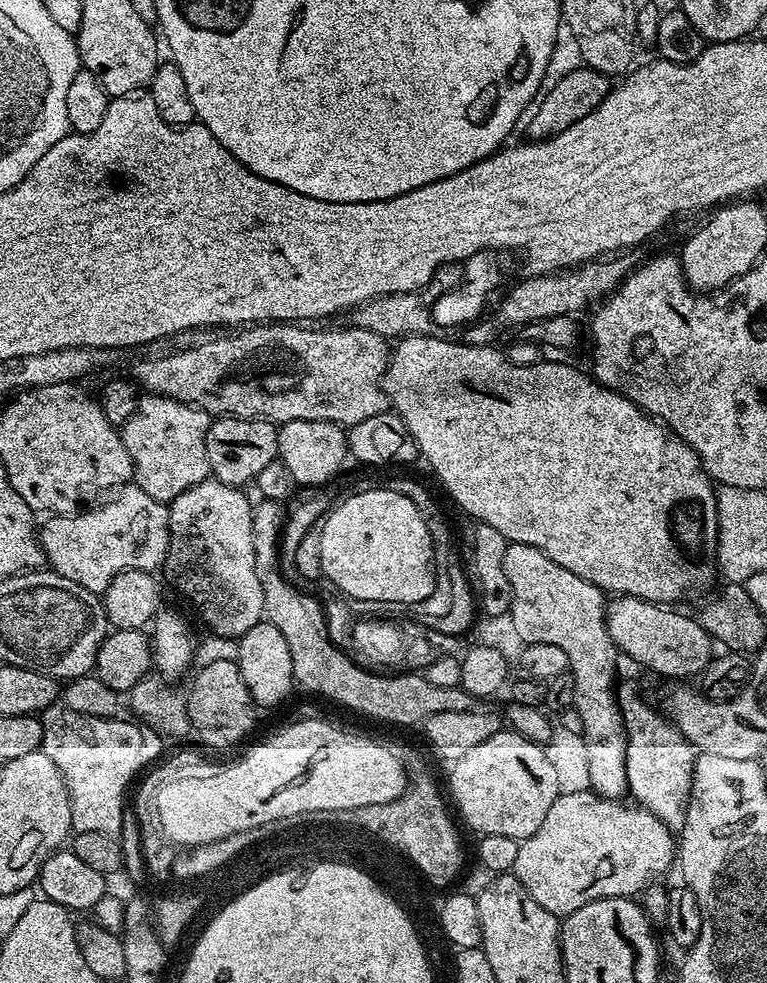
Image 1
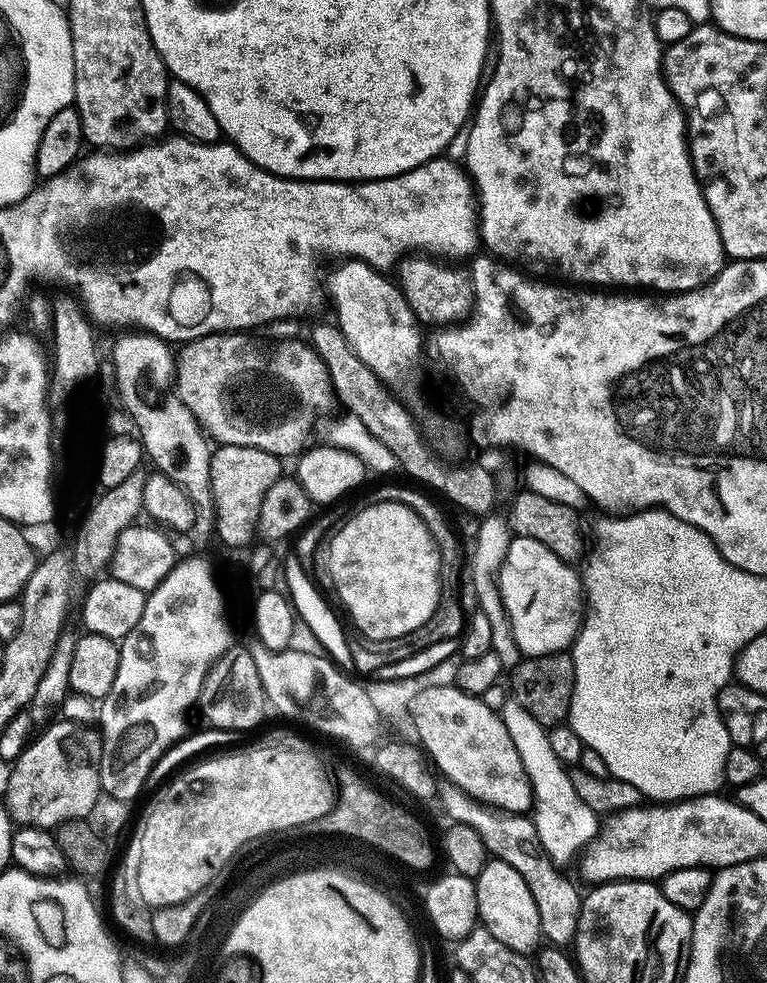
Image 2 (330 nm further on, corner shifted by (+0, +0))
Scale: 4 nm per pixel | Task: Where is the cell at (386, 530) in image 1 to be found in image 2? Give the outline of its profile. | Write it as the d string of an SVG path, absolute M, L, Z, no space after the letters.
M376 500L372 502L369 508L354 513L347 520L348 517L331 533L330 539L327 541L328 576L332 579L332 584L336 587L336 592L340 595L340 600L344 603L349 618L356 623L356 628L360 631L357 633L365 640L389 640L390 638L402 638L406 634L418 630L418 626L422 626L422 622L426 622L430 618L430 614L434 614L434 610L440 601L440 547L436 545L436 540L430 534L430 530L424 525L422 518L418 518L418 514L414 514L414 510L410 510L407 506L398 502Z

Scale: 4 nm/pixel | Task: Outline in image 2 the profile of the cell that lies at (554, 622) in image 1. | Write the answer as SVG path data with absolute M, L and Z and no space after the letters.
M513 535L510 550L506 550L506 558L500 567L498 585L514 642L518 642L518 650L525 657L568 652L572 643L576 641L576 636L580 632L580 623L584 621L586 597L581 573L577 569L575 572L574 569L576 568L571 563L558 558L557 554L547 549L542 542Z

